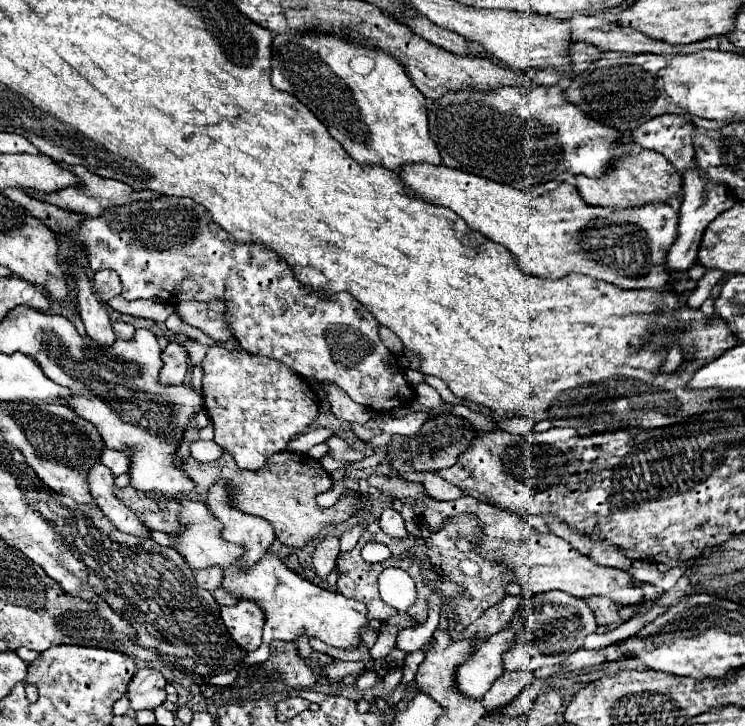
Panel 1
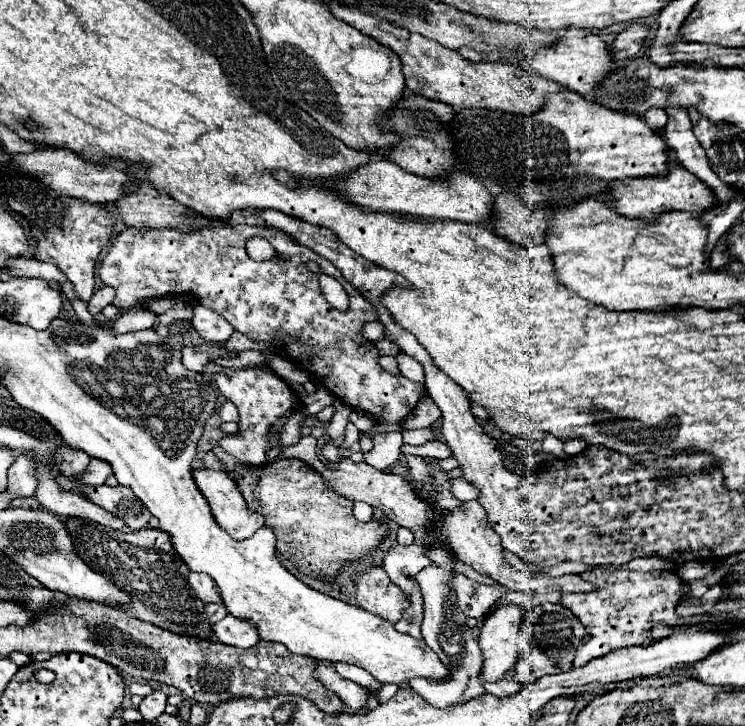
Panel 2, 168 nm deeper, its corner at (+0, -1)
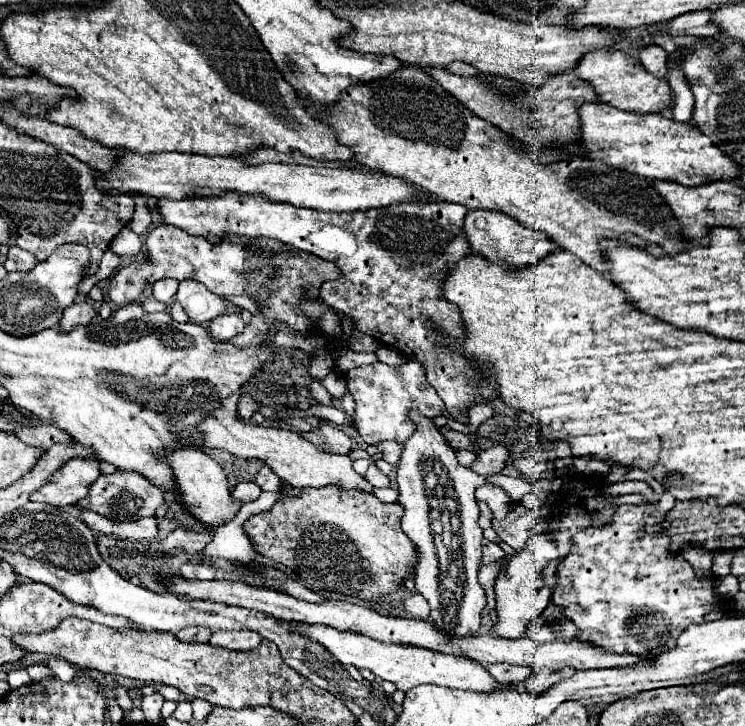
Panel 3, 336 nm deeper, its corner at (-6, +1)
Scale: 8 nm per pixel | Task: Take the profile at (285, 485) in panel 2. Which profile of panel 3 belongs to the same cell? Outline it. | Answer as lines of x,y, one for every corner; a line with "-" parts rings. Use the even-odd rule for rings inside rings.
308,487
302,491
300,497
286,495
268,511
250,517
244,523
244,531
250,541
254,541
258,555
296,571
310,591
330,591
348,597
358,597
362,601
378,601
384,595
394,593
404,583
404,579
414,575
416,571
418,551
416,545
402,533
402,513
404,509
398,503
382,503
372,493
342,493
342,489
338,487

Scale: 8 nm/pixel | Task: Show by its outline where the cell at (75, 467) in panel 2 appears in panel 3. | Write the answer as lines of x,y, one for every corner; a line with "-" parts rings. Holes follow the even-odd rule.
48,423
42,425
34,425
34,427
18,427
14,431
14,435
18,439
22,439
24,443
30,445
38,445
40,449
48,449
54,443
72,443
72,437
68,433
64,433
58,427
52,427

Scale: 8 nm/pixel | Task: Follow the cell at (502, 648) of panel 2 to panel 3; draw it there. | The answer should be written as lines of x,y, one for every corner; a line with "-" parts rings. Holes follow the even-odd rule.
550,531
550,533
540,533
530,537
522,553
516,553
508,561
506,573
498,575
496,579
496,611
498,611
498,621
494,625
496,635
508,637
508,639
522,637
528,623
546,609
546,605
552,599
552,591
544,583
544,569
550,561
556,561
558,557
560,555
556,549
554,531

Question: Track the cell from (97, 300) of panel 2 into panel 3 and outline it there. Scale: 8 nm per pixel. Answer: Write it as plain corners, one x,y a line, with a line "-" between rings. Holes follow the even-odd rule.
74,303
64,309
64,315
58,323
58,329
62,333
68,333
70,329
74,329
78,325
88,325
94,317
96,317
96,311
90,303

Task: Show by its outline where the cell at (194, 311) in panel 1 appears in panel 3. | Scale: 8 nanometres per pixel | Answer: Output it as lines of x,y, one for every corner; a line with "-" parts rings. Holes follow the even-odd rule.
238,313
234,315
220,315
210,323
210,337
214,341
230,341
244,329
244,321

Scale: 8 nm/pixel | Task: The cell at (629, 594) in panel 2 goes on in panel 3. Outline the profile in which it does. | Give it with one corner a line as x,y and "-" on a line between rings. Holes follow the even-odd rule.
646,501
640,505
620,505
604,527
588,527
572,537
570,553
558,563
558,583
552,601
562,607
566,619
574,621
578,639
594,641
594,645
614,649
614,653
654,657
672,649
688,625
726,617
726,601
714,589
712,575
698,575
682,555
670,551
666,535
646,533
644,507

